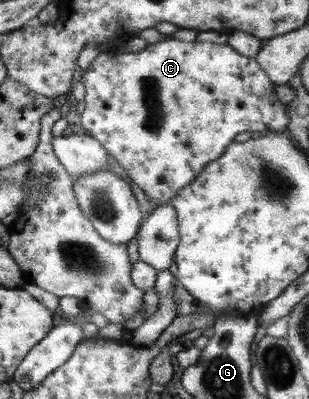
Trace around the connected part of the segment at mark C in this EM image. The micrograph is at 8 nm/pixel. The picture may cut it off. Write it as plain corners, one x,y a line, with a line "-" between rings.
177,39
164,40
157,43
147,43
144,49
135,53
117,53
111,49
101,52
88,66
84,73
85,81
85,109
81,114
81,124
89,135
103,146
109,154
117,159
135,185
138,185
148,197
148,201
155,205
171,203
172,199
187,185
189,185
199,172
210,161
223,155
225,148
234,143
235,136
245,131
278,132
285,129
289,123
287,105
278,100
276,86
261,69
259,62
253,57
245,57
237,53
229,44
210,43
207,41
179,41

